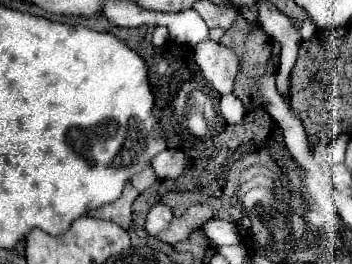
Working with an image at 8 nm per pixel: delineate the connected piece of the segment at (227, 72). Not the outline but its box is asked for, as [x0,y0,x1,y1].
[194,44,240,94]

